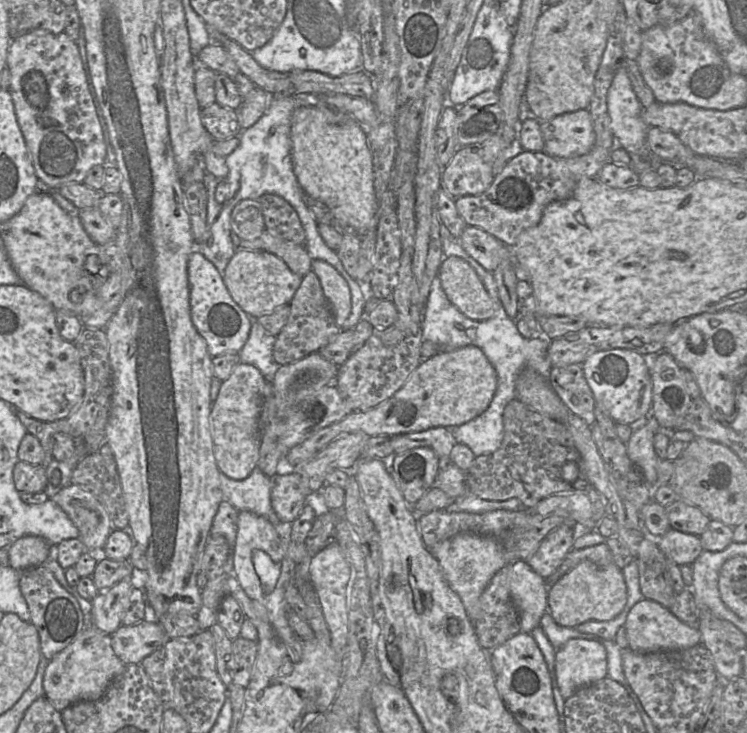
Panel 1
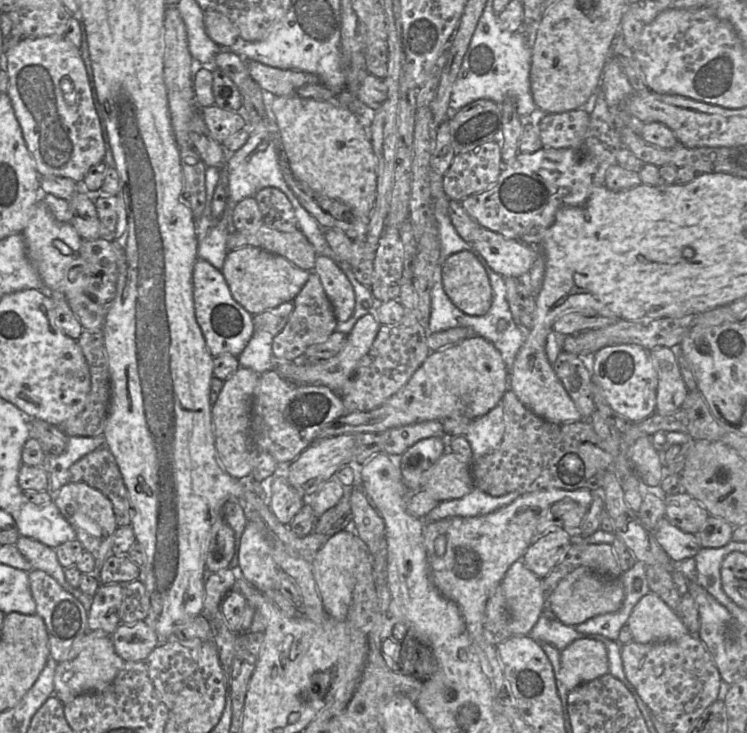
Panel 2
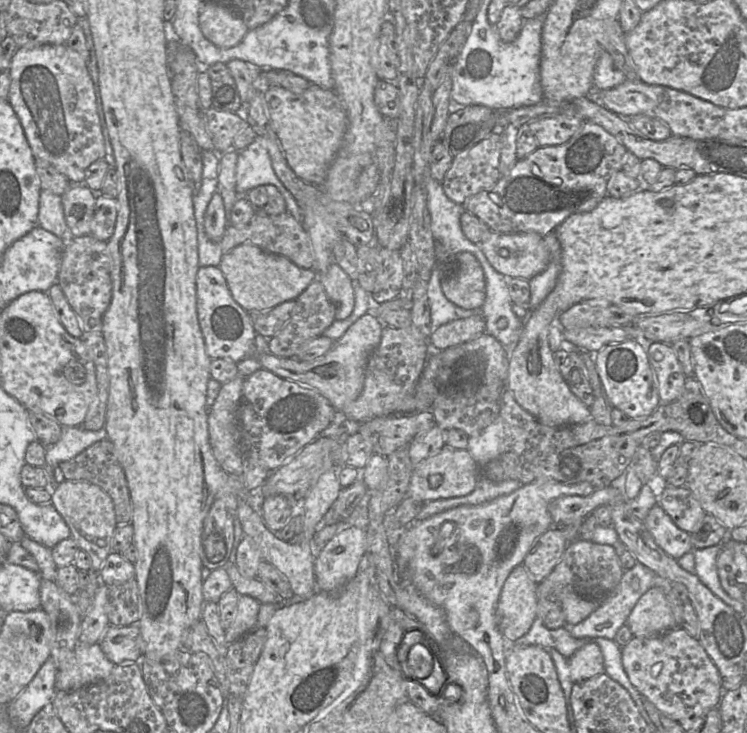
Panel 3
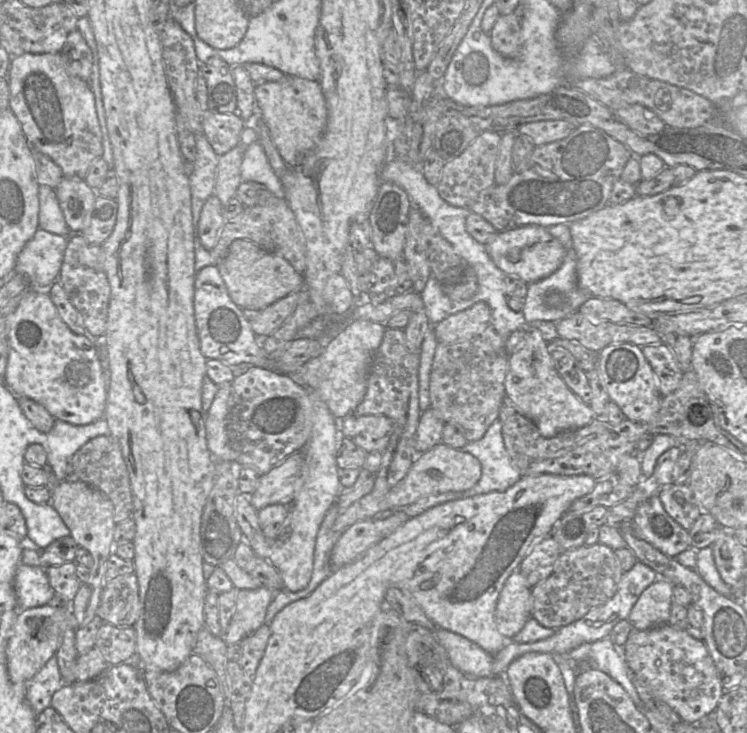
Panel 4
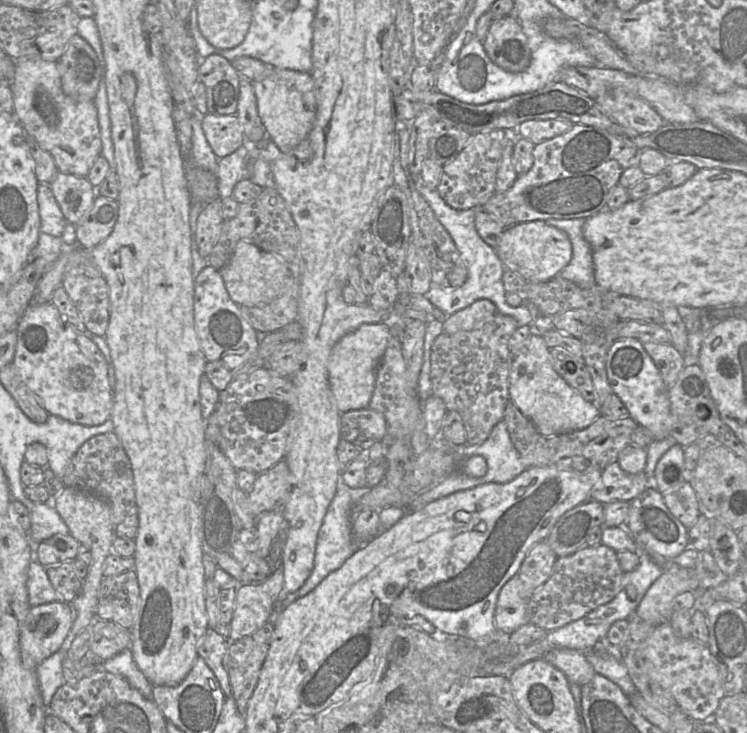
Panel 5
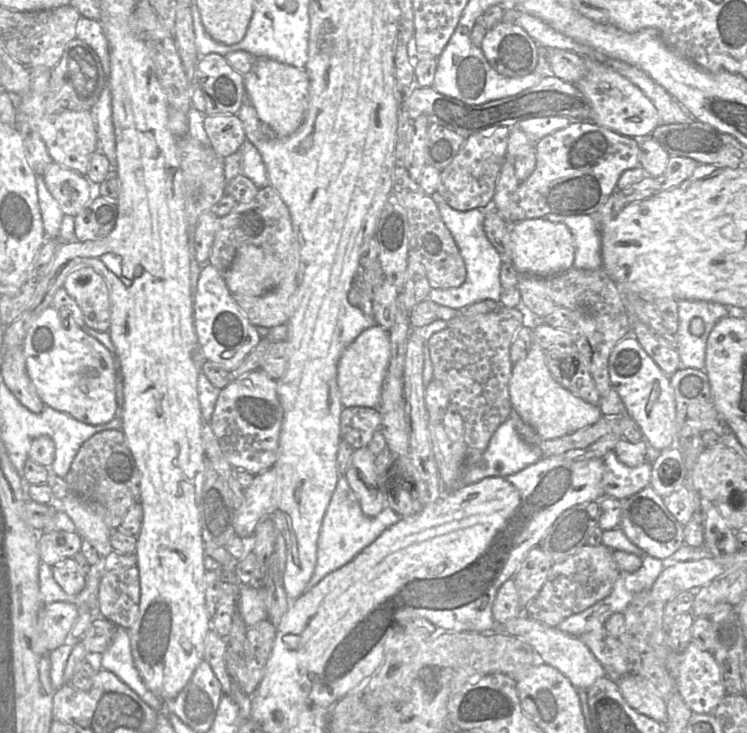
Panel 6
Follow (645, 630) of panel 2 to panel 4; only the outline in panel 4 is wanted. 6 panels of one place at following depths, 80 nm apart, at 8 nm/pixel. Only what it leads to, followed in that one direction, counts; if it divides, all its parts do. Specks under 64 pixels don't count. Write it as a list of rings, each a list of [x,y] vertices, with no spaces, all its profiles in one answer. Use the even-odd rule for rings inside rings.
[[[658,578],[639,597],[628,617],[635,630],[643,631],[668,622],[674,584]]]

